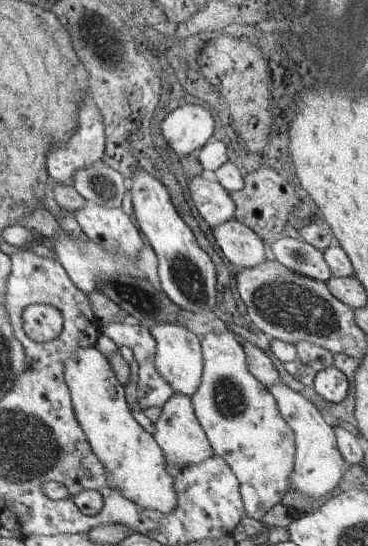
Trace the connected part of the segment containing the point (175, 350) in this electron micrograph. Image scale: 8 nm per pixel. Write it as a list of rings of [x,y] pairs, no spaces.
[[[152,321],[150,326],[151,335],[155,339],[155,367],[167,384],[173,387],[174,393],[185,393],[189,397],[197,391],[201,383],[203,371],[203,358],[201,342],[197,334],[185,328],[172,324],[159,324]]]

